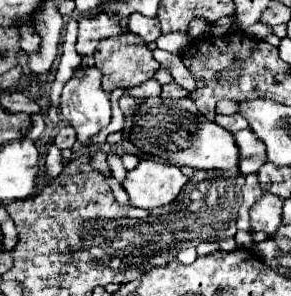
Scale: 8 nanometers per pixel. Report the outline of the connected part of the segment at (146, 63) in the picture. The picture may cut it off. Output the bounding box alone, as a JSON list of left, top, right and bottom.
[94,32,160,94]

